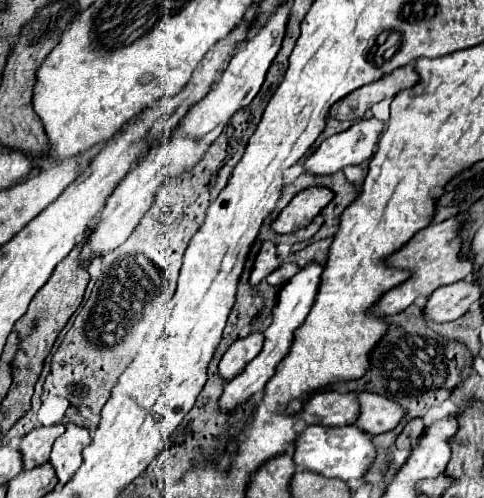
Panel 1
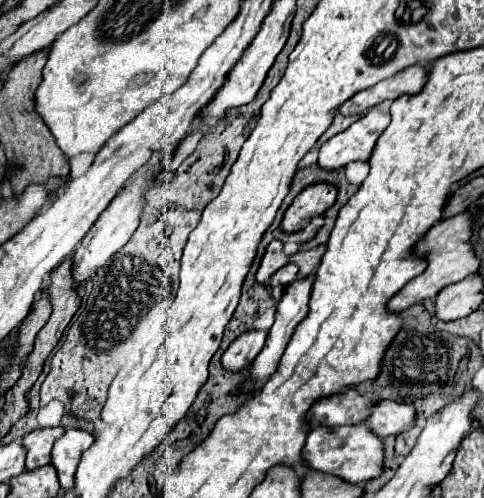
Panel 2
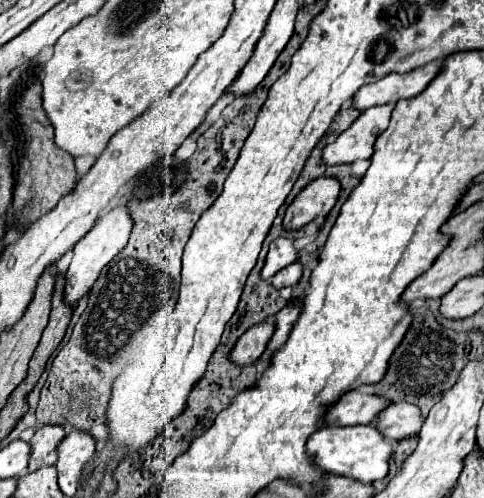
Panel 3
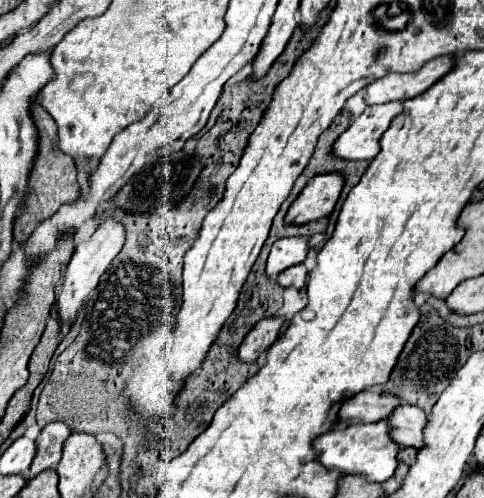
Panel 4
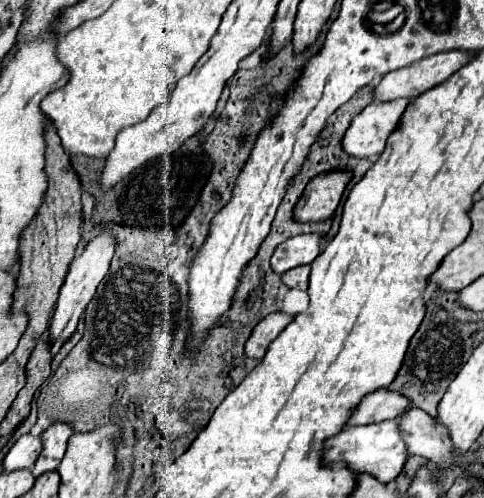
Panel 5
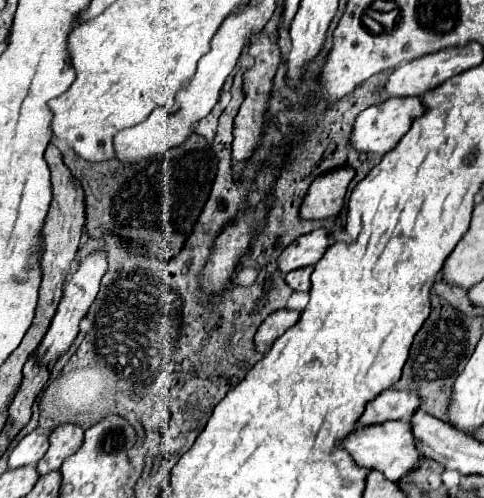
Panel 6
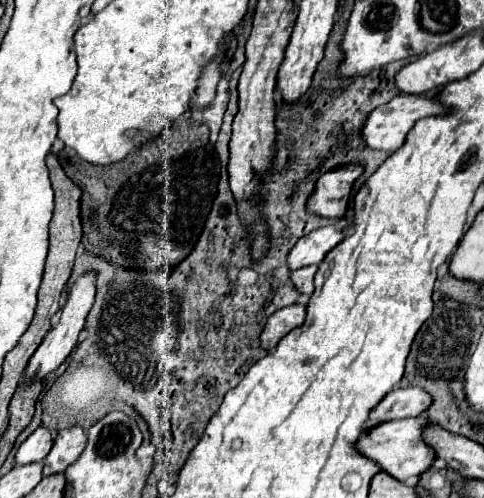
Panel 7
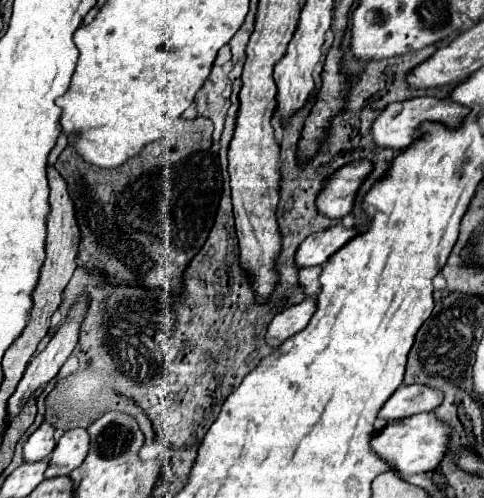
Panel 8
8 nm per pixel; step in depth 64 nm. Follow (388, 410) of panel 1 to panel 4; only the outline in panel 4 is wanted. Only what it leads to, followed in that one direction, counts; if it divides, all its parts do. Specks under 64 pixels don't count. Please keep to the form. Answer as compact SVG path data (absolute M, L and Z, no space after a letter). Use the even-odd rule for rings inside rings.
M402 404L394 410L394 414L388 418L392 438L402 448L420 448L424 444L424 424L428 422L428 416L418 408L410 404Z

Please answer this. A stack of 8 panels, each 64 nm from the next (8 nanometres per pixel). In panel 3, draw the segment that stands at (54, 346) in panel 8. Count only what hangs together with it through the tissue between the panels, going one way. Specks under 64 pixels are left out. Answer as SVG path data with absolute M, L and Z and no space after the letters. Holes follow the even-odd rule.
M116 206L106 216L102 216L94 224L94 228L76 244L76 248L72 250L74 258L70 262L70 268L68 268L66 276L64 276L64 280L66 280L66 284L64 284L64 302L66 304L76 306L78 300L90 292L90 288L96 282L96 278L100 276L102 268L126 246L130 230L132 230L132 220L130 220L128 210L124 206Z

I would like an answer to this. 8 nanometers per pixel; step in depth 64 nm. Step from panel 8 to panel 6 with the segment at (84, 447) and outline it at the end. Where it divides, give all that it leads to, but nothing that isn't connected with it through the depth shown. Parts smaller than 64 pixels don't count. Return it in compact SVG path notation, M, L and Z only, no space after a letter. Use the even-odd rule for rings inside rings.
M62 424L50 434L50 448L38 462L38 472L48 474L60 470L62 462L72 456L84 442L84 430L76 424Z

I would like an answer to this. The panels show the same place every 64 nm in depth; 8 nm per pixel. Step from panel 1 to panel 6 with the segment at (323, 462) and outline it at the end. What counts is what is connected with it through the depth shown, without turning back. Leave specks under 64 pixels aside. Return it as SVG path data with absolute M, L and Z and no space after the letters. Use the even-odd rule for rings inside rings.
M394 420L394 422L382 422L376 426L368 426L368 428L358 428L342 442L342 448L346 448L352 454L358 466L380 470L388 480L394 480L394 482L402 480L412 470L416 470L424 458L420 450L416 448L412 426L406 420Z

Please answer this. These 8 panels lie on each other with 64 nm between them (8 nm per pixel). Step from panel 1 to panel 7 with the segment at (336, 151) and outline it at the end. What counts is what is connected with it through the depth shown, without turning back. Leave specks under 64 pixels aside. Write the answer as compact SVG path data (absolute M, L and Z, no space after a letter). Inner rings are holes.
M404 94L404 96L396 96L394 100L390 100L388 104L376 108L370 118L366 120L364 128L362 128L362 136L364 142L374 148L374 150L386 150L386 152L396 152L404 140L406 134L410 132L410 128L426 116L440 116L440 114L448 114L450 110L446 106L442 106L440 102L436 102L434 98L426 98L426 96L412 96L412 94Z

